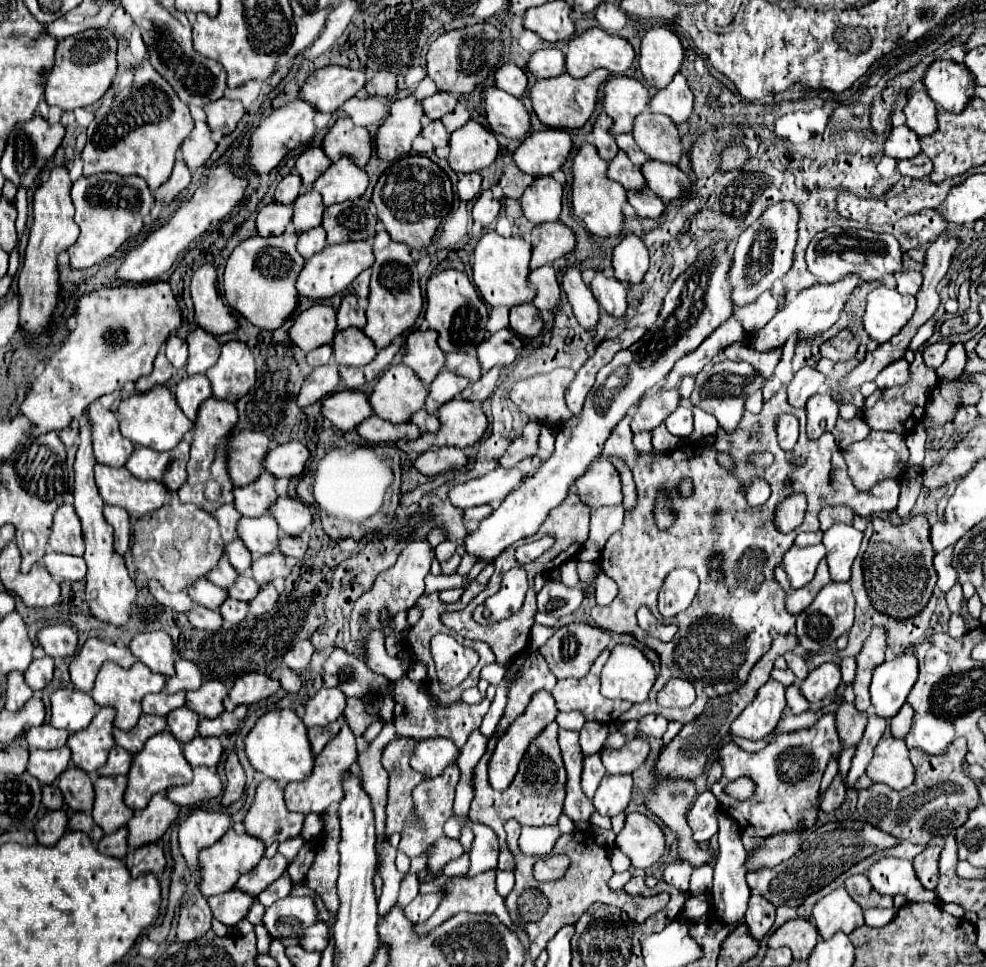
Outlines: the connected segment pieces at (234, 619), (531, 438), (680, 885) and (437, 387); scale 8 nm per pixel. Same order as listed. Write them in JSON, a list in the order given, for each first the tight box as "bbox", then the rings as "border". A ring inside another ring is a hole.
[{"bbox":[220,599,248,625],"border":[[[226,599],[222,605],[220,605],[220,615],[226,623],[230,625],[236,625],[240,623],[246,615],[248,615],[248,603],[244,601],[236,601],[236,599]]]},{"bbox":[498,421,538,467],"border":[[[528,421],[522,435],[518,435],[506,449],[506,453],[498,459],[502,467],[516,467],[526,457],[534,457],[538,453],[538,423]]]},{"bbox":[662,859,692,893],"border":[[[682,859],[678,861],[672,861],[664,867],[662,871],[662,881],[668,883],[668,885],[674,885],[676,889],[688,893],[688,881],[690,881],[690,875],[692,875],[692,865],[690,863],[684,863]]]},{"bbox":[426,369,468,413],"border":[[[442,369],[436,379],[430,383],[428,387],[428,397],[426,397],[426,411],[428,413],[436,413],[436,409],[440,405],[444,405],[446,401],[460,397],[462,389],[468,385],[468,379],[452,375],[450,371]]]}]

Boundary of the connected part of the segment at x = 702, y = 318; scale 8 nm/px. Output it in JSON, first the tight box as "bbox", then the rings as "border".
{"bbox":[464,239,734,561],"border":[[[720,239],[700,251],[698,259],[672,283],[670,291],[666,293],[658,321],[640,341],[628,349],[618,351],[618,355],[598,371],[582,415],[564,423],[556,437],[556,451],[552,457],[516,491],[512,491],[512,495],[508,495],[490,517],[480,521],[478,529],[466,535],[464,551],[468,555],[474,555],[476,561],[494,561],[506,547],[520,539],[532,537],[538,531],[546,515],[566,499],[568,489],[576,477],[584,473],[584,467],[588,467],[588,463],[592,463],[602,453],[608,435],[636,405],[640,395],[658,385],[672,371],[678,359],[694,351],[718,325],[724,323],[724,319],[732,315],[734,303],[730,267],[732,247],[728,241]]]}

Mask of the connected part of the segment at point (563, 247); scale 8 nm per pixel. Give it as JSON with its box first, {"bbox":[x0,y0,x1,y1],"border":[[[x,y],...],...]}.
{"bbox":[530,221,574,269],"border":[[[560,221],[540,223],[532,229],[532,259],[530,269],[538,269],[574,251],[574,233]]]}

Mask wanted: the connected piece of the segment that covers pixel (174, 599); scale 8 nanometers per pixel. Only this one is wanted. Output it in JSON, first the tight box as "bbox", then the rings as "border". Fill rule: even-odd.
{"bbox":[148,579,194,613],"border":[[[150,579],[150,581],[148,581],[148,589],[150,589],[150,593],[156,597],[156,601],[158,601],[158,603],[162,603],[162,605],[166,605],[166,607],[170,607],[170,609],[174,609],[174,611],[186,613],[186,611],[190,611],[190,609],[194,607],[194,603],[192,603],[192,599],[188,597],[188,593],[186,593],[186,591],[168,593],[168,591],[164,591],[164,587],[160,587],[160,583],[156,583],[154,579]]]}

